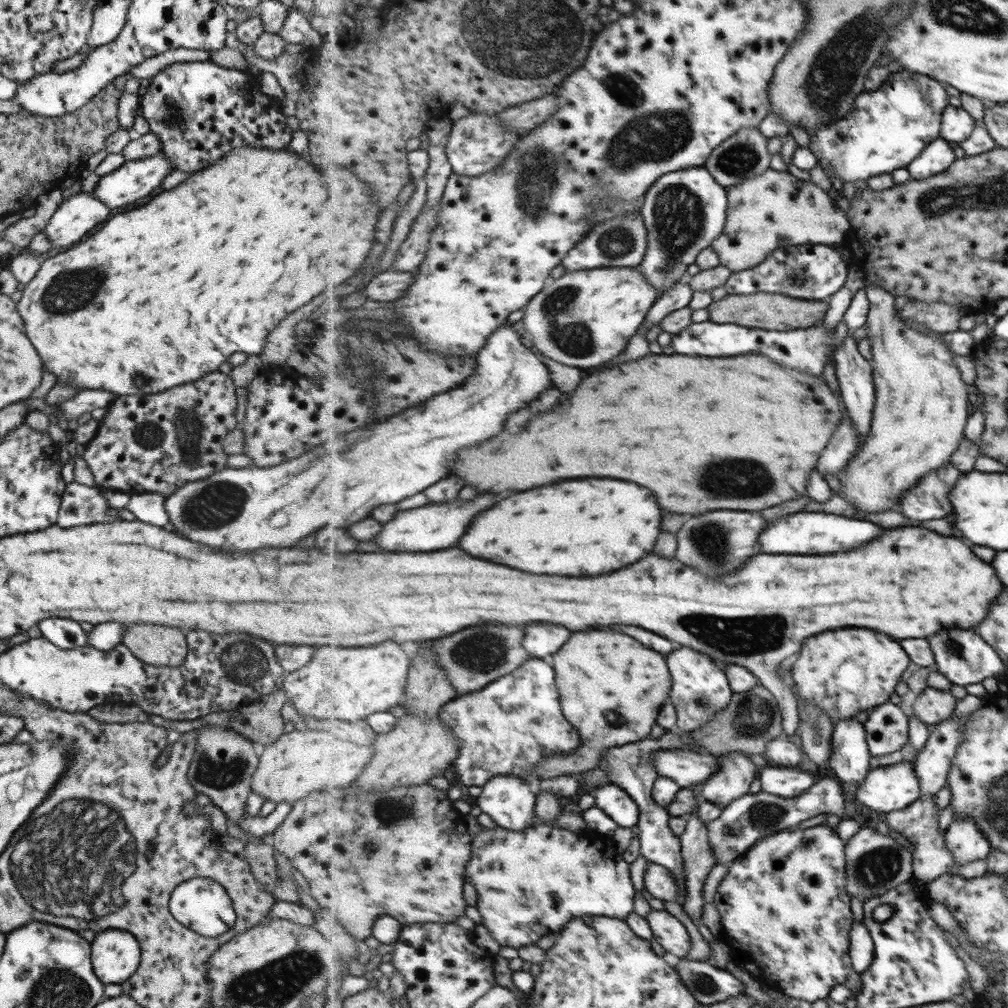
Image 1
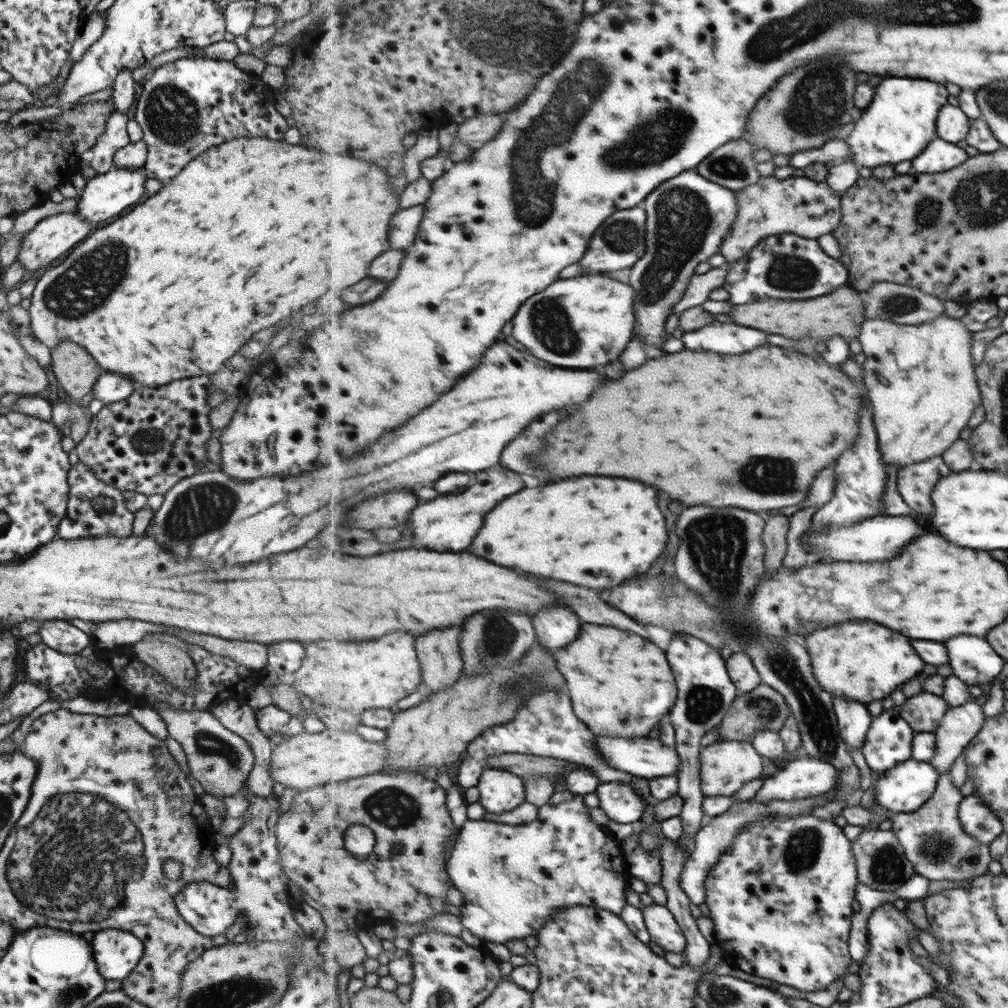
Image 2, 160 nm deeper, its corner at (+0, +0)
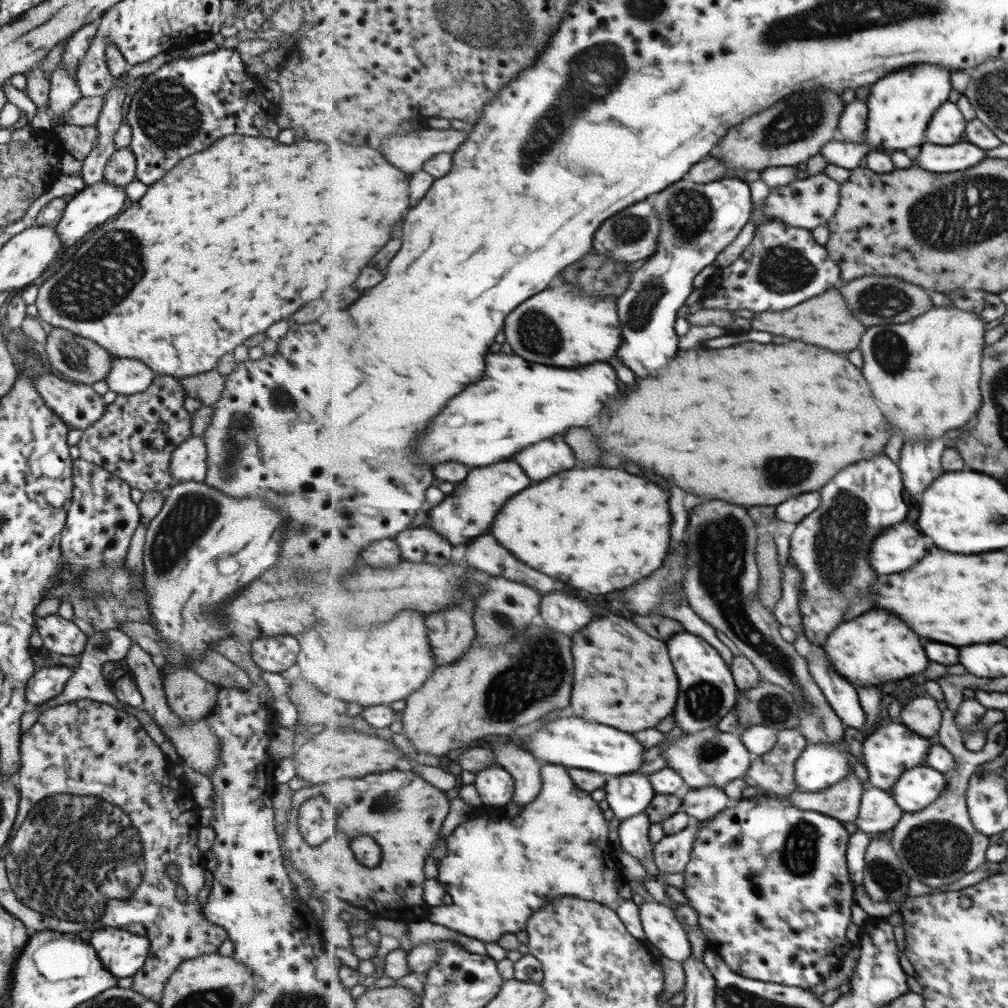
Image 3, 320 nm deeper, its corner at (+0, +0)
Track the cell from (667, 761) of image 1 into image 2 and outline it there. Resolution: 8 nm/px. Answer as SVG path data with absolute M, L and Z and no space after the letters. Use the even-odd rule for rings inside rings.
M597 735L597 747L599 747L601 755L607 760L609 767L647 780L663 776L679 776L681 764L683 764L676 749L665 745L660 739L653 739L650 736L609 738L609 736Z

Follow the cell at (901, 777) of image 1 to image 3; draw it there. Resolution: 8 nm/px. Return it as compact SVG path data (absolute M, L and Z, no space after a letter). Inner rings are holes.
M926 765L907 770L897 783L891 796L904 813L927 809L941 797L948 784L945 773Z

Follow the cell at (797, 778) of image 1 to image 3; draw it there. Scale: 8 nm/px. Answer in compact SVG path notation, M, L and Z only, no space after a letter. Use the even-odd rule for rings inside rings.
M808 744L795 766L798 790L819 793L839 784L849 775L849 763L854 760L849 744Z

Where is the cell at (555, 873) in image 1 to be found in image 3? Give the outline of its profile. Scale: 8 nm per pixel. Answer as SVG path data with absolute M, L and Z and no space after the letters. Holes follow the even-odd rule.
M545 763L541 777L543 787L536 796L537 800L525 805L518 817L509 822L513 826L483 824L483 828L473 832L471 838L471 824L465 821L446 837L448 853L437 864L437 880L445 894L453 897L453 904L434 907L431 922L442 922L443 926L471 938L497 943L504 934L525 931L533 914L557 897L579 897L617 910L620 905L617 902L619 862L613 862L613 846L609 840L610 814L599 808L590 792L575 786L569 769L564 765Z

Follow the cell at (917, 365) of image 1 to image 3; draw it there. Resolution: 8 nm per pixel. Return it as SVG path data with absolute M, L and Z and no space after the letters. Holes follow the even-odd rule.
M954 305L933 307L927 314L911 322L903 322L895 325L880 325L869 327L861 340L860 350L863 354L862 373L872 385L874 398L883 406L886 417L892 424L892 432L901 432L903 442L912 440L929 440L933 437L943 438L949 430L959 430L962 426L978 418L978 412L982 408L983 392L982 380L982 360L987 342L985 342L985 332L987 332L987 322L983 322L983 316L975 311L961 310Z

